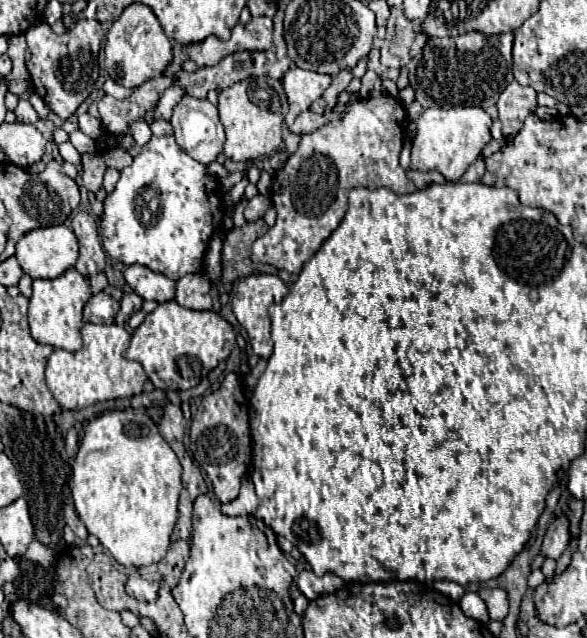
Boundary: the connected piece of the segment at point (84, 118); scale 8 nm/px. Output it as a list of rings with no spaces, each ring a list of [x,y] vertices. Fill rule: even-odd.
[[[82,114],[82,116],[78,116],[78,128],[86,134],[86,136],[90,136],[90,138],[100,138],[100,134],[102,134],[102,126],[100,126],[100,120],[98,118],[94,118],[94,116],[90,116],[90,114]]]

